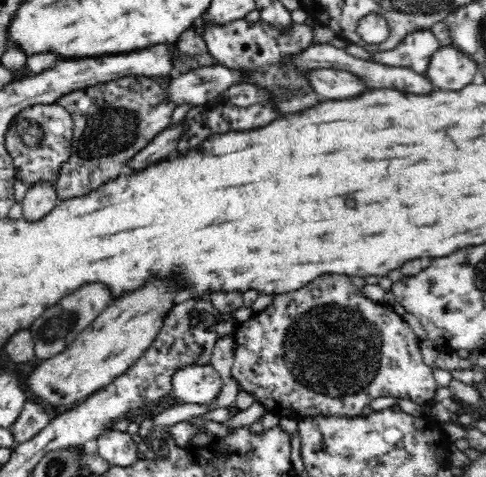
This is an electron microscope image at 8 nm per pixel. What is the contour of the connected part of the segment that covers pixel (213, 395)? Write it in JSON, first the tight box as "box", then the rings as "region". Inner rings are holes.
{"box":[172,364,224,405],"region":[[[211,364],[186,366],[172,377],[177,400],[195,405],[210,405],[221,394],[224,382]]]}

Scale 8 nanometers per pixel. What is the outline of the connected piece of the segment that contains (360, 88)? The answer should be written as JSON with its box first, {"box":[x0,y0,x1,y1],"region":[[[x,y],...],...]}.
{"box":[306,69,367,100],"region":[[[340,69],[308,70],[306,79],[321,100],[344,100],[367,91],[360,77]]]}

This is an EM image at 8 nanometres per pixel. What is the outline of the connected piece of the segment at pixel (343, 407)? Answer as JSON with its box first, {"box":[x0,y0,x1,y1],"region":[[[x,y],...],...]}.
{"box":[232,276,439,419],"region":[[[320,276],[312,284],[306,284],[304,288],[294,292],[276,293],[273,295],[273,302],[264,310],[258,311],[252,315],[247,322],[239,323],[235,327],[234,338],[236,339],[236,354],[234,354],[234,365],[232,368],[232,378],[239,386],[254,397],[255,401],[261,403],[266,412],[274,414],[277,417],[301,419],[311,416],[343,416],[355,417],[362,412],[363,408],[369,406],[370,402],[380,397],[400,398],[412,401],[417,406],[430,405],[435,401],[435,395],[439,386],[434,381],[433,369],[426,366],[422,361],[420,350],[420,341],[412,328],[406,324],[402,317],[402,311],[399,308],[390,307],[382,302],[372,301],[364,295],[362,288],[354,286],[348,276]]]}

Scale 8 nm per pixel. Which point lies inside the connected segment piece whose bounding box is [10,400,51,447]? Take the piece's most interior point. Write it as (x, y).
(33, 418)

